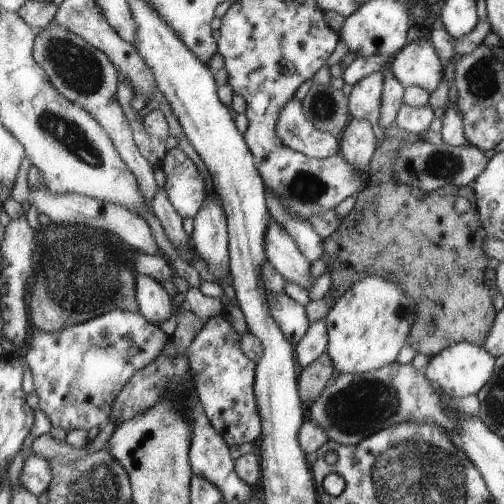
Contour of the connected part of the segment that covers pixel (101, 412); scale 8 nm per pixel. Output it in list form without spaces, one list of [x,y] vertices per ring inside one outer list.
[[[116,309],[89,321],[69,326],[62,332],[44,332],[33,329],[31,340],[23,354],[34,374],[34,386],[39,397],[38,407],[51,419],[53,426],[67,431],[103,427],[115,412],[120,394],[127,388],[128,381],[144,366],[155,361],[168,345],[168,336],[162,329],[149,323],[143,314]]]

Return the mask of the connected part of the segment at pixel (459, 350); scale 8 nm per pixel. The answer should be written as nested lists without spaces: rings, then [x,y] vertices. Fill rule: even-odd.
[[[462,341],[432,356],[428,366],[422,371],[443,393],[462,398],[477,394],[491,380],[496,359],[492,354],[488,354],[483,346],[474,346],[471,342]]]

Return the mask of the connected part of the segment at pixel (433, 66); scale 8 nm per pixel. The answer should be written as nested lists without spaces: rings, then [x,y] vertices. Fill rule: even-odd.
[[[416,36],[408,46],[399,50],[391,58],[388,68],[405,88],[419,86],[429,93],[440,86],[444,76],[440,56],[425,36]]]

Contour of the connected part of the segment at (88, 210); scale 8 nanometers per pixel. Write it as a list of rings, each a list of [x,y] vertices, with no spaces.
[[[43,183],[40,188],[34,188],[34,198],[31,201],[38,211],[48,214],[52,220],[52,224],[89,224],[99,229],[104,229],[108,233],[113,233],[128,245],[135,248],[138,252],[149,254],[150,256],[164,256],[159,253],[160,248],[156,244],[154,235],[150,230],[150,226],[139,214],[132,214],[128,208],[124,206],[116,206],[110,202],[98,200],[98,198],[90,198],[81,194],[54,194],[50,188],[46,188]]]

